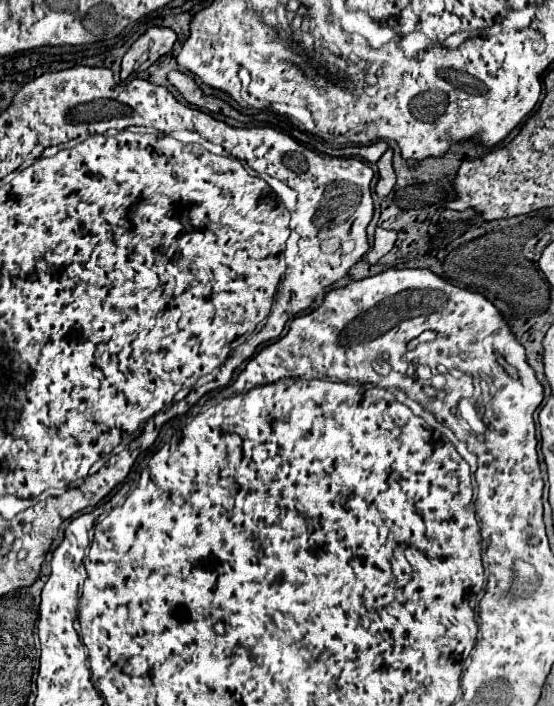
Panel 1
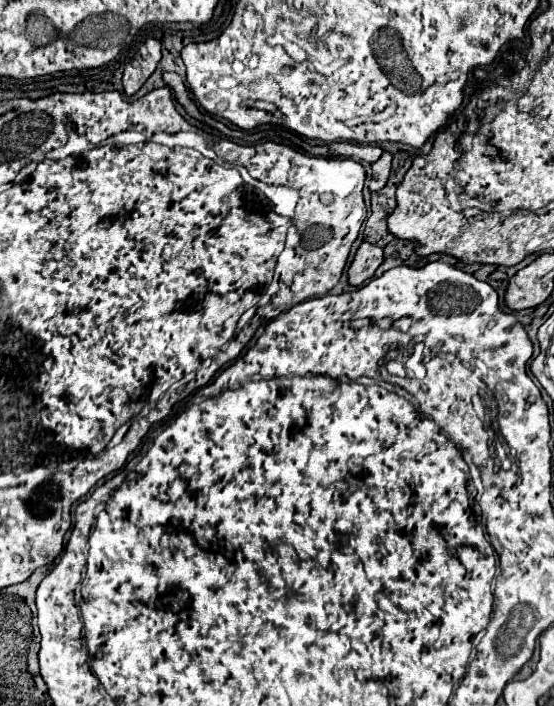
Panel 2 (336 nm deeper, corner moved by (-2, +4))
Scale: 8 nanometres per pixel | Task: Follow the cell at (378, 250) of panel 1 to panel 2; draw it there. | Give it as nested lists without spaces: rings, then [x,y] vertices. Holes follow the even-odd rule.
[[[362,243],[354,255],[354,261],[348,267],[348,283],[352,287],[364,285],[380,267],[380,263],[382,263],[382,249],[370,243]]]

